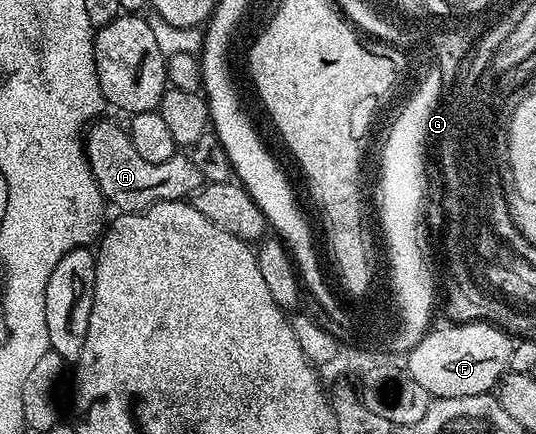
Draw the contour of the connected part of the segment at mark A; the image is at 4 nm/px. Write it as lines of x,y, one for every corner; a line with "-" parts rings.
102,118
94,122
83,136
85,156
106,204
113,203
121,213
142,211
163,201
189,201
205,186
203,173
195,165
192,154
178,153
167,161
143,161
124,126

